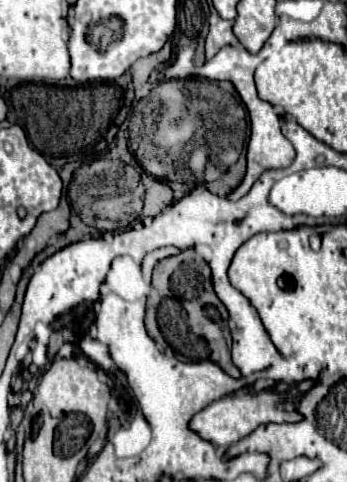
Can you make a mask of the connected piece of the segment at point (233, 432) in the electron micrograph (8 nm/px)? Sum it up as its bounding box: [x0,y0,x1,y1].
[190,381,316,447]

